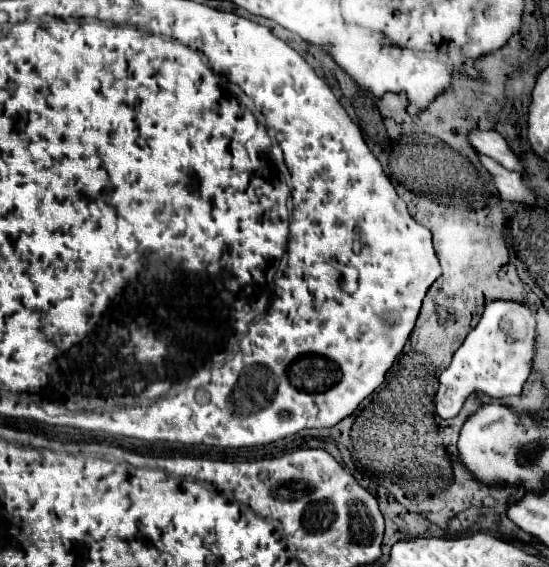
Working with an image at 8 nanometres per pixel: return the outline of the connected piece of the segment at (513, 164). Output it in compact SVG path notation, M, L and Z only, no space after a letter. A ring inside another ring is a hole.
M469 130L467 134L467 142L479 152L485 154L493 160L497 160L501 166L509 168L509 170L523 170L523 162L511 152L511 148L507 146L505 138L501 134L497 134L495 130Z

